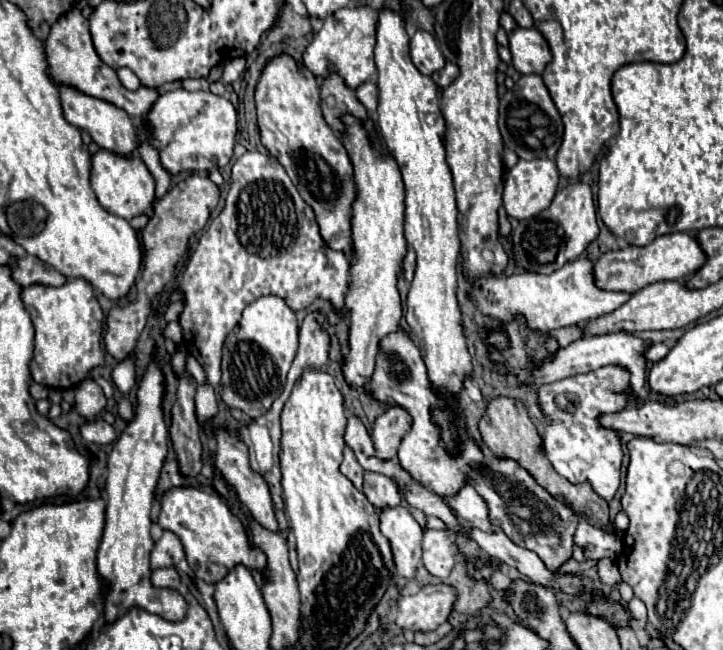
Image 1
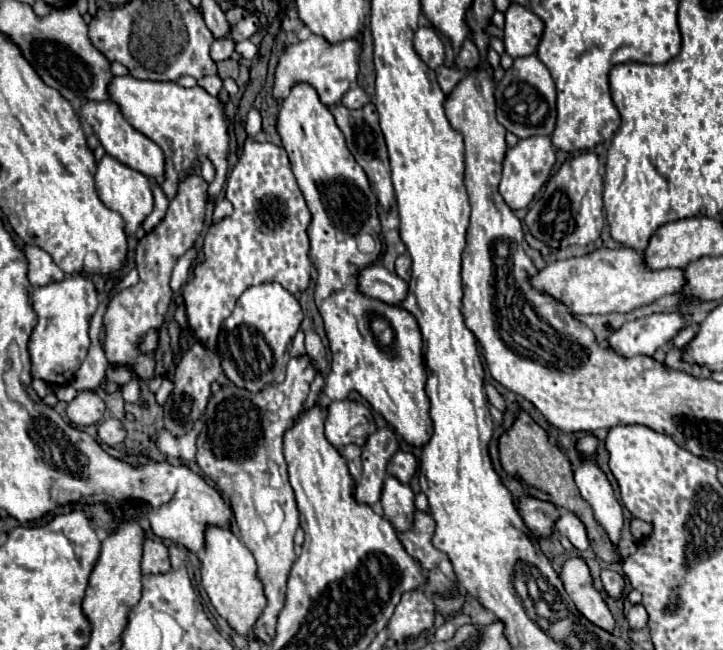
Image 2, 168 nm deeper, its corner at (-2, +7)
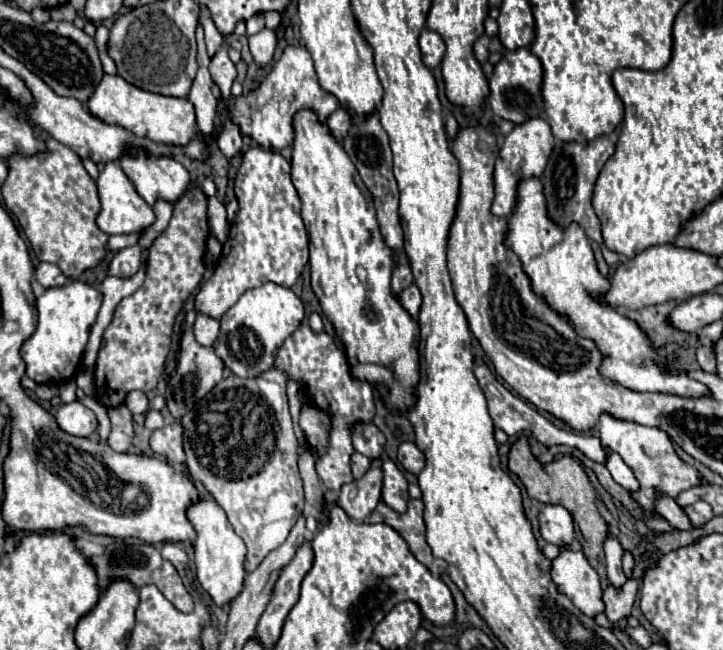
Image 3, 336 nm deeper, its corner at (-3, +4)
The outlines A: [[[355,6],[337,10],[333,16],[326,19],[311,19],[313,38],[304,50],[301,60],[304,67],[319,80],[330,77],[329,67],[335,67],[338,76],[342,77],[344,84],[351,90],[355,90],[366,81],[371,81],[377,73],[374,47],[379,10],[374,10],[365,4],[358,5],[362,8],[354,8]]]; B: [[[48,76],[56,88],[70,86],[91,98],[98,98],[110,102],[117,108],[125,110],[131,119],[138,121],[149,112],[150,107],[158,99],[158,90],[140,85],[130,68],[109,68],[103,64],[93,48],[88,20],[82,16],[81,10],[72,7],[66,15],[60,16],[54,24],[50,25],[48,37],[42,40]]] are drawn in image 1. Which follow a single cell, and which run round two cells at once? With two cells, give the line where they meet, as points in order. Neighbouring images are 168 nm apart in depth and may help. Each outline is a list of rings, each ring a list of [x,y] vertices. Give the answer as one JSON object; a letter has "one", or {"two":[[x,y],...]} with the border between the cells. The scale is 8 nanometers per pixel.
{"A":"one","B":{"two":[[116,71],[117,79],[127,89],[133,90],[141,87]]}}

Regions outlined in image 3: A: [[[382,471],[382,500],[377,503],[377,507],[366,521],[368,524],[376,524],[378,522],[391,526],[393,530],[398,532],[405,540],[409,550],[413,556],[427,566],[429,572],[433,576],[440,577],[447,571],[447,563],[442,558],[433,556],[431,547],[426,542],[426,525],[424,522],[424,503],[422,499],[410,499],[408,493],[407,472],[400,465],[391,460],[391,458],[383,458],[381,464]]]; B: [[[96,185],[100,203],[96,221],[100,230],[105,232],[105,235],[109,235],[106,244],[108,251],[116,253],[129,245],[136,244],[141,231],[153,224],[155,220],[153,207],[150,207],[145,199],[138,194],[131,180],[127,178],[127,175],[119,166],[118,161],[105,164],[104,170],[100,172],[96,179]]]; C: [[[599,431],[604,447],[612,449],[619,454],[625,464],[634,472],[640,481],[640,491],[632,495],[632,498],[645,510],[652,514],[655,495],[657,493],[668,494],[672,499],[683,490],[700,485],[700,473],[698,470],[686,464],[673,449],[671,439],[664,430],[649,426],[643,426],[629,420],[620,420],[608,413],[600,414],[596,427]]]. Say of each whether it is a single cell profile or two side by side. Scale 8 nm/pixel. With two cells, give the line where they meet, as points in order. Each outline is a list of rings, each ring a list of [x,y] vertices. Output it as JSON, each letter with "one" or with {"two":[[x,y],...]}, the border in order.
{"A":{"two":[[382,498],[399,513],[405,511],[406,503],[410,499]]},"B":{"two":[[139,233],[112,234],[109,236]]},"C":"one"}

